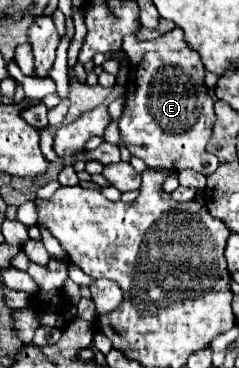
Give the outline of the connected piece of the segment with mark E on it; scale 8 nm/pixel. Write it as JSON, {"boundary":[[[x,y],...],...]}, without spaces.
{"boundary":[[[174,27],[152,41],[140,41],[138,37],[124,39],[122,49],[130,59],[130,81],[126,83],[126,105],[118,123],[120,143],[128,147],[132,157],[142,159],[148,167],[170,171],[194,169],[206,177],[212,175],[218,167],[218,159],[206,151],[206,143],[212,137],[216,121],[214,103],[210,95],[198,97],[188,89],[206,85],[202,61],[196,51],[186,47],[182,29]]]}

